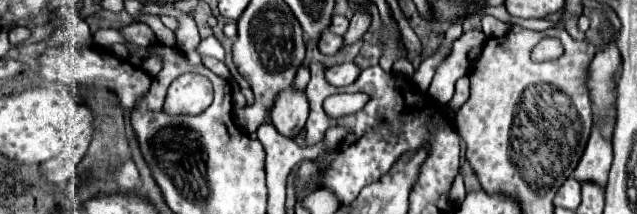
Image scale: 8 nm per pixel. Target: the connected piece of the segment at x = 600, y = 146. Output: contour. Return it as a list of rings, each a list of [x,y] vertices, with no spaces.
[[[598,128],[592,130],[592,136],[588,140],[588,146],[584,150],[584,156],[578,164],[578,168],[574,170],[574,176],[578,182],[592,182],[598,184],[602,188],[606,188],[606,180],[608,180],[608,172],[610,172],[610,164],[612,164],[612,144],[606,142]]]

